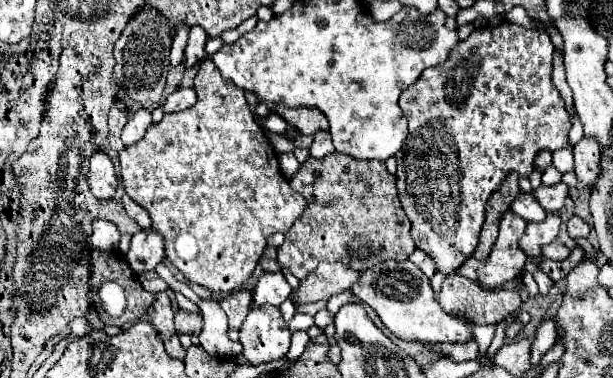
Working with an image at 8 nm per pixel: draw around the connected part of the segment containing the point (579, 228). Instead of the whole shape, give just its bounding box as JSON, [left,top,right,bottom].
[566,215,590,239]

